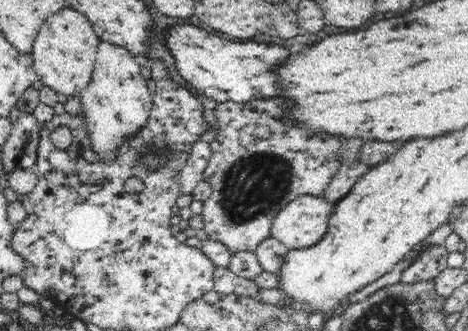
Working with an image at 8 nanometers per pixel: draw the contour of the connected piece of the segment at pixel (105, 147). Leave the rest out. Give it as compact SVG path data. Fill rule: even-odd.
M100 41L91 82L78 94L87 123L90 148L100 161L109 163L117 156L117 148L128 136L138 134L146 124L153 108L147 81L140 74L140 65L124 47Z

